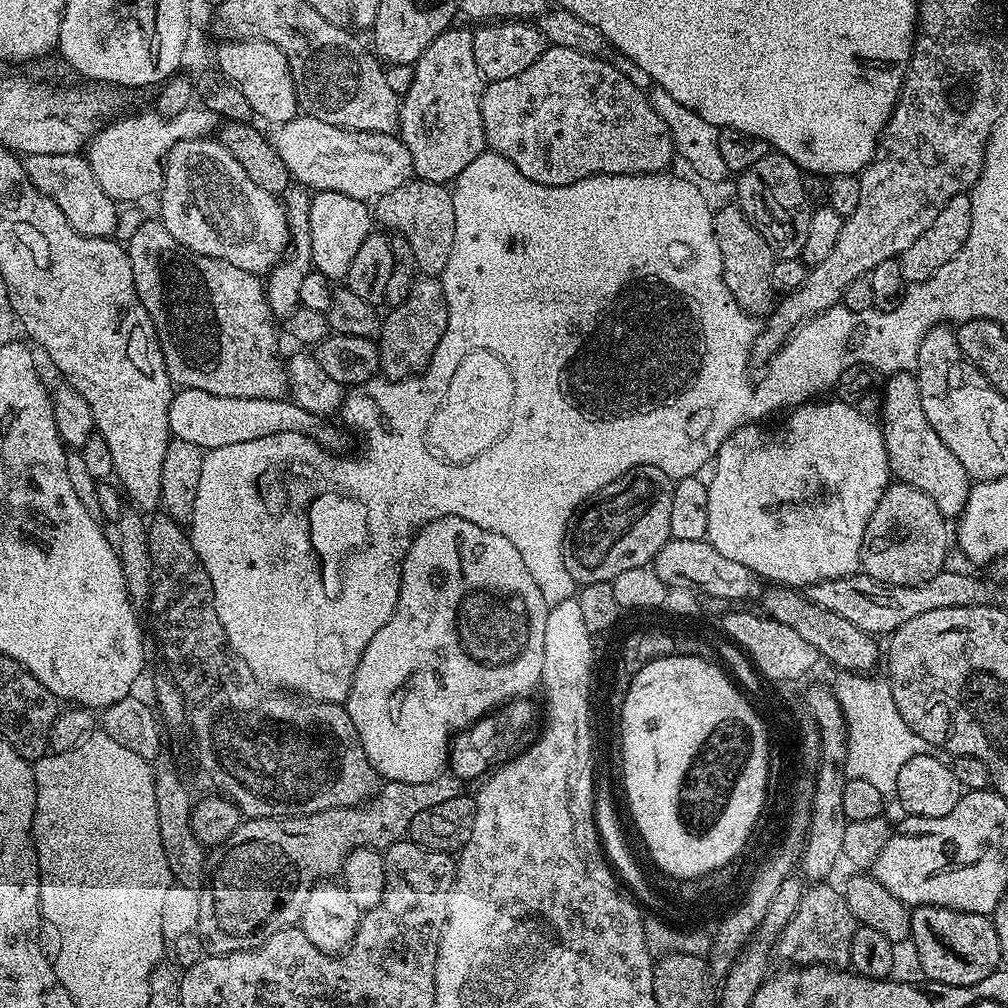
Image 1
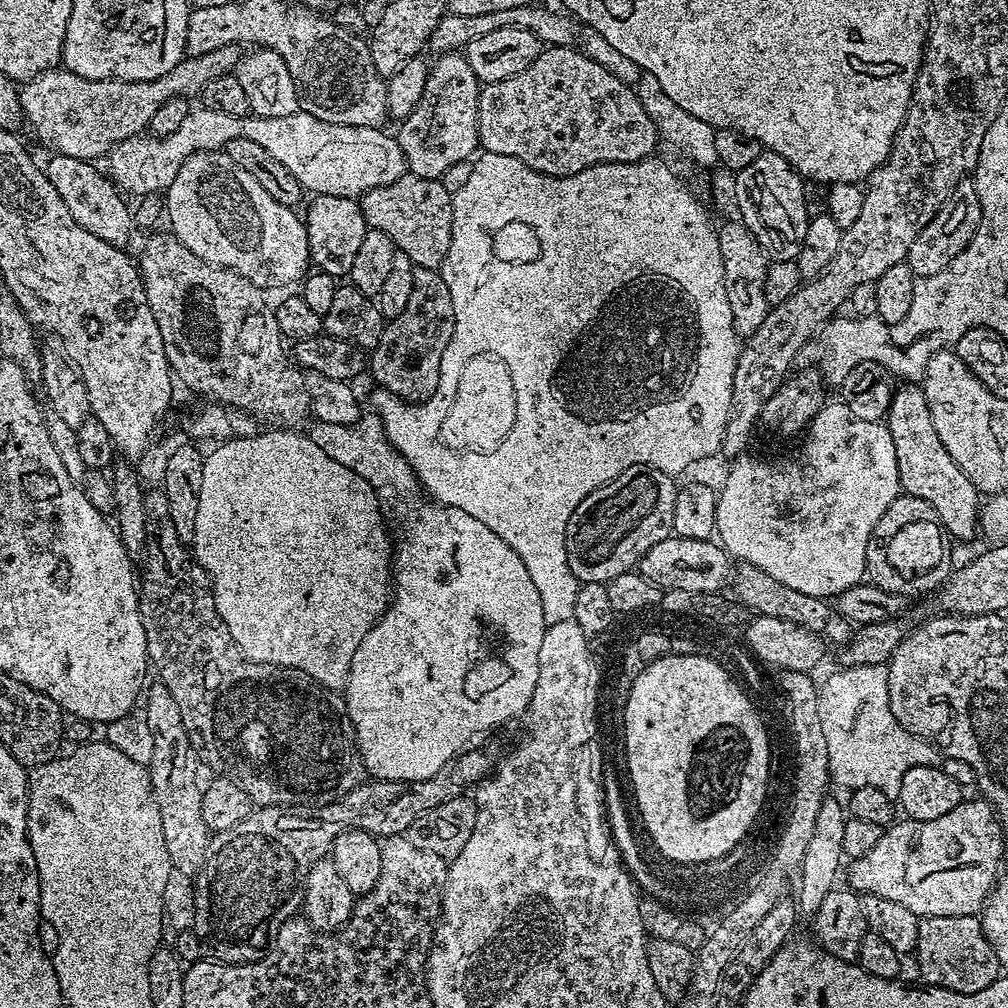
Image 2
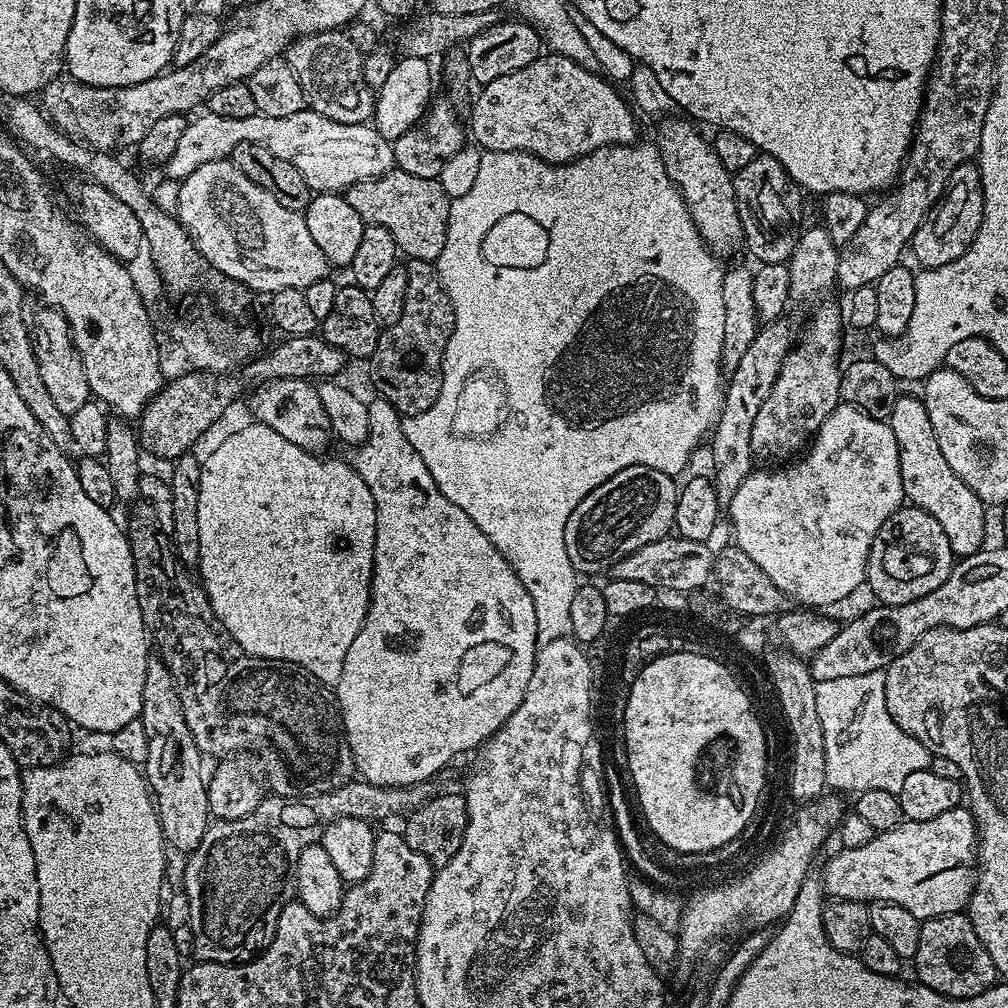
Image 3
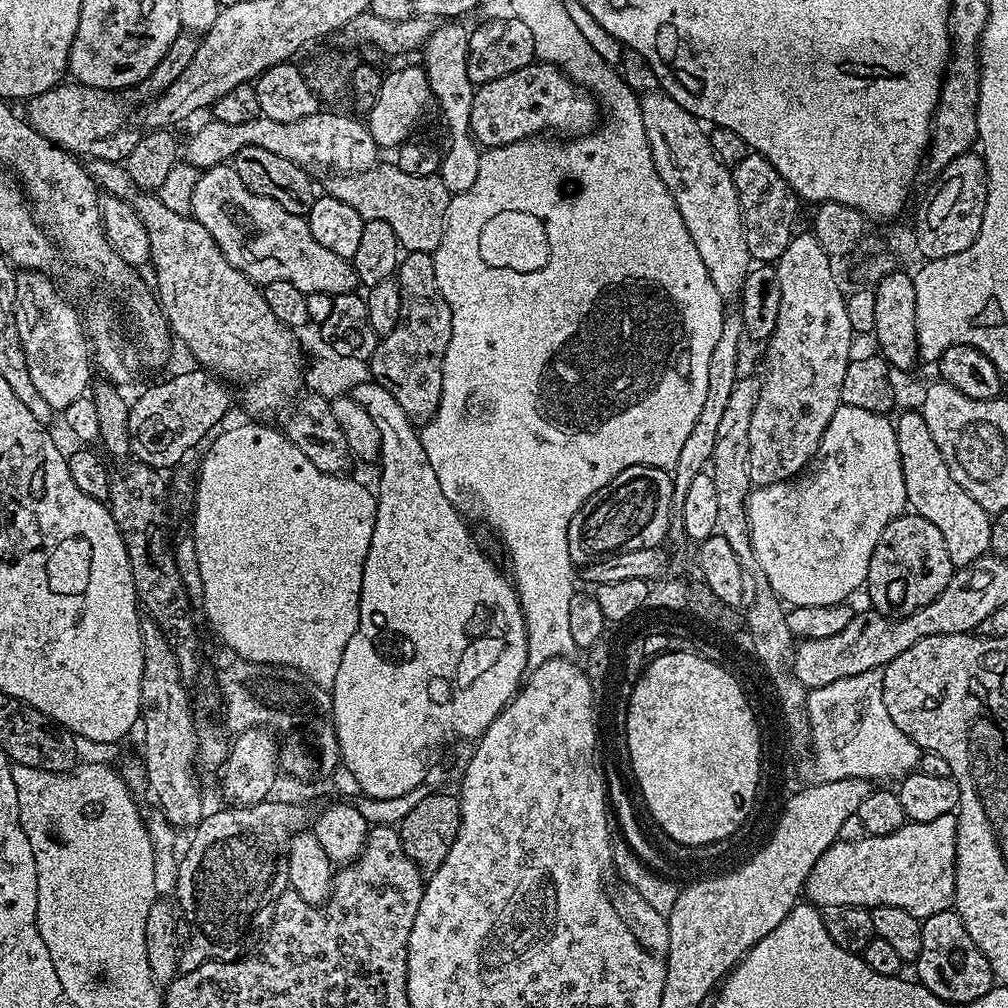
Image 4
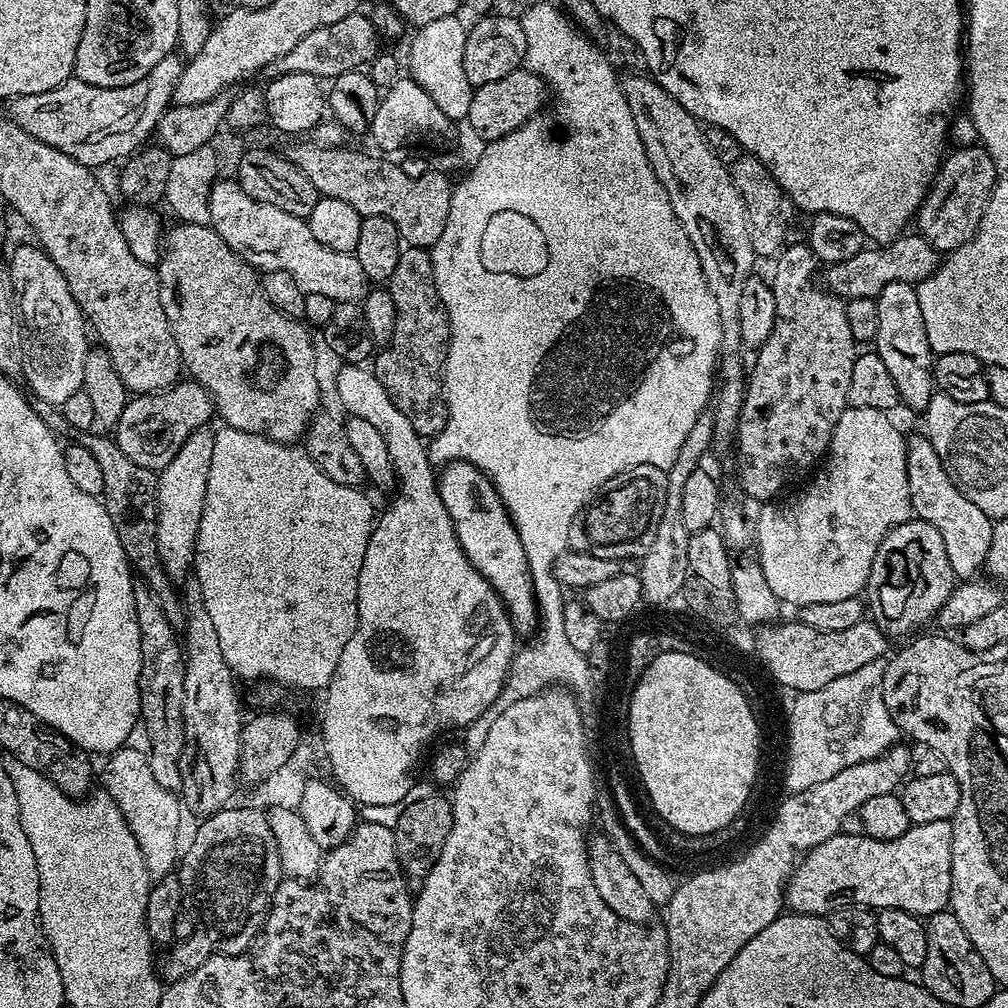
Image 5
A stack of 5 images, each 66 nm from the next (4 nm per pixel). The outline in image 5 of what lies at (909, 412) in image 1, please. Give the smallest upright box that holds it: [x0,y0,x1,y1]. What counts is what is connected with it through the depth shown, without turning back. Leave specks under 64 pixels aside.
[906,435,993,581]

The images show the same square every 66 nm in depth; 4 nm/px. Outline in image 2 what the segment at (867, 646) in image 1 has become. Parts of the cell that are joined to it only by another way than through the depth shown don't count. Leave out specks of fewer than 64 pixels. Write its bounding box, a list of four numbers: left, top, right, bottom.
[735,562,854,646]

